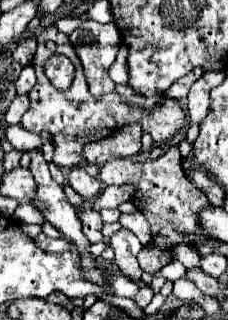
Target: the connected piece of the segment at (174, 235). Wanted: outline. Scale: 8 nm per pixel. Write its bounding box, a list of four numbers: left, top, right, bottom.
[119,147,209,274]

